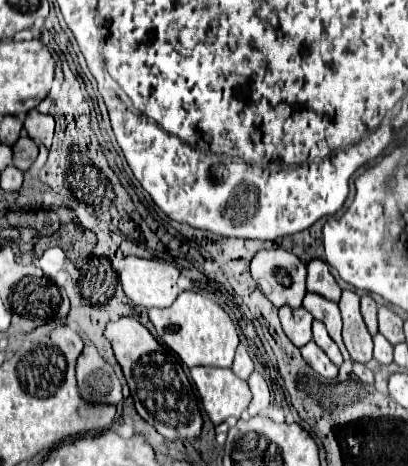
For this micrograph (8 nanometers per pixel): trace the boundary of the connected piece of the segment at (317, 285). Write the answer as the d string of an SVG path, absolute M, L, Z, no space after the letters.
M313 259L307 263L307 291L323 295L329 301L339 303L341 287L329 271L329 265L321 259Z

